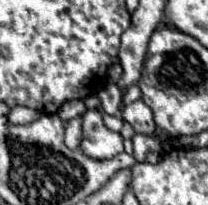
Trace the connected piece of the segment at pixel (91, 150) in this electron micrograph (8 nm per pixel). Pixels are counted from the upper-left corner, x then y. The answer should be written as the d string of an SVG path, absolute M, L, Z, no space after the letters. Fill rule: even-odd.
M89 109L83 115L81 151L93 159L111 159L123 151L121 133L109 131L105 127L101 109Z

